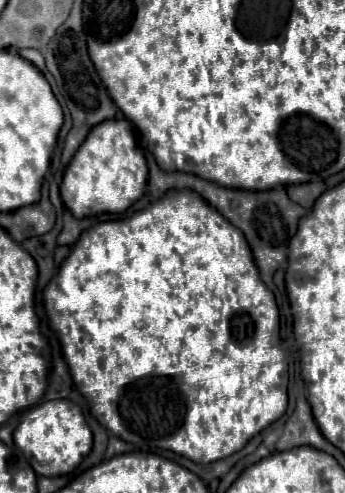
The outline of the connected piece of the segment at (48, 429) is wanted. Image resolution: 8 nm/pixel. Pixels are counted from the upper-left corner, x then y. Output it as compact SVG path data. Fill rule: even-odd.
M49 400L27 410L27 416L13 432L15 446L29 458L33 470L41 476L69 474L91 450L91 430L81 408L71 400Z

